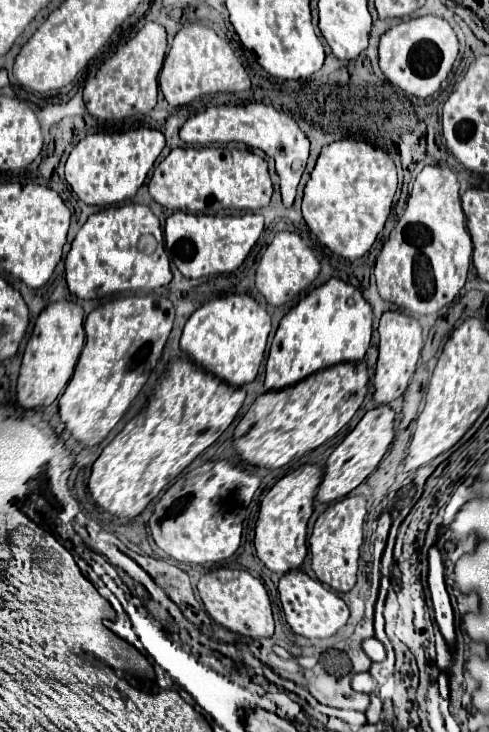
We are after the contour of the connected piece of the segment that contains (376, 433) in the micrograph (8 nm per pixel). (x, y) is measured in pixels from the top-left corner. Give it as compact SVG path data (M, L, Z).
M388 404L368 410L364 414L364 418L358 422L358 426L330 454L330 458L326 462L324 480L322 480L318 494L316 494L318 502L334 502L334 500L348 496L354 488L358 488L376 470L376 466L380 464L382 456L386 454L388 446L394 440L394 418L396 418L396 414Z

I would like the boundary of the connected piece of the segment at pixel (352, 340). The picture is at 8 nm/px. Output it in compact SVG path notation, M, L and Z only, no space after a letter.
M338 278L314 288L280 322L266 364L266 390L282 390L342 362L358 362L372 340L372 308L362 292Z

